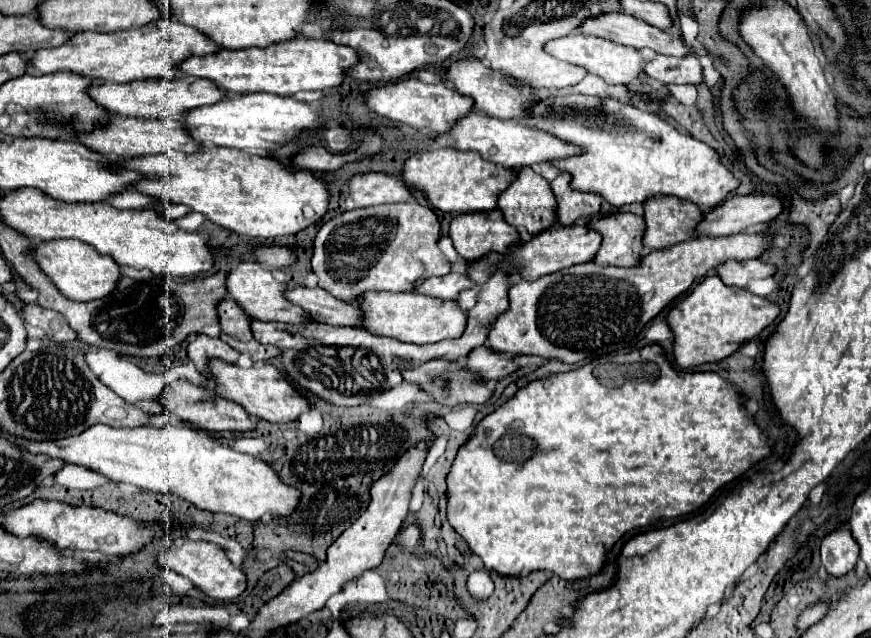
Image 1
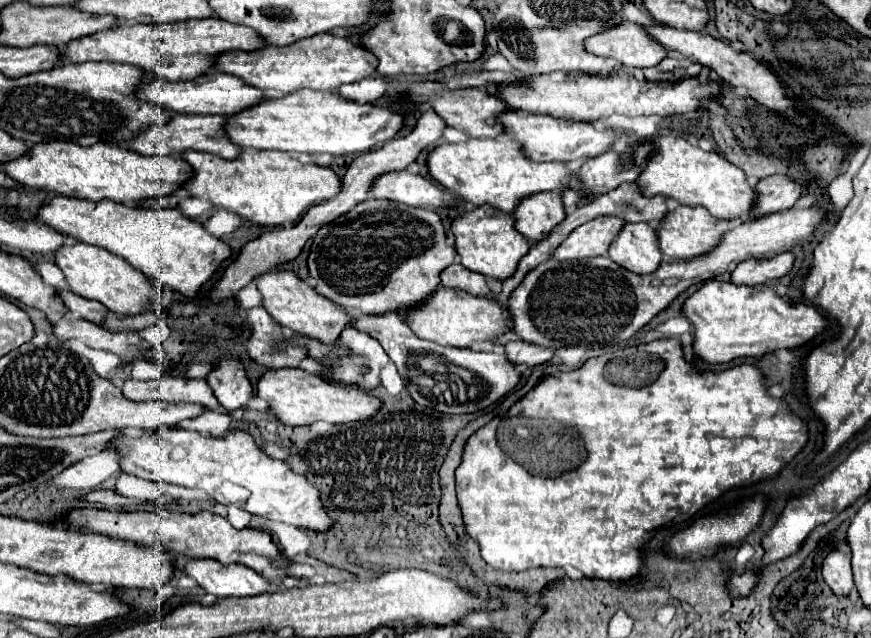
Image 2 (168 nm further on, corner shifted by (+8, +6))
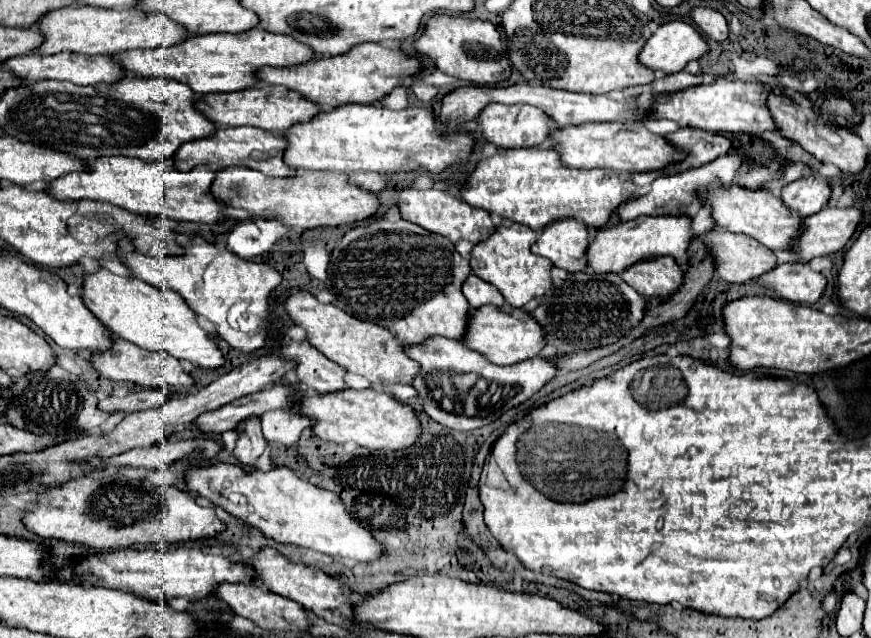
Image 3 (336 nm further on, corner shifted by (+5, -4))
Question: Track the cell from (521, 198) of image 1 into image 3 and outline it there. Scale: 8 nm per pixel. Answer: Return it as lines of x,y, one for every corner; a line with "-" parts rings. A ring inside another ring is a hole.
563,219
547,225
539,233
539,241
531,247
531,251
535,255
551,259
553,265
559,269
577,273
587,269
585,253
587,253
589,241
591,241
591,235
587,231
587,225
575,219

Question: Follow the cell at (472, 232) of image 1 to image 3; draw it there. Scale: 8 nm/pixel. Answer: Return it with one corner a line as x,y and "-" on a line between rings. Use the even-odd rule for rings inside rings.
513,223
511,227
497,227
497,231
483,243
473,247
473,259
471,267
475,275
481,279
493,283
505,297
505,301
513,307
523,307
531,299
545,295
547,291
553,289
553,279
551,279
551,269
553,263
545,257
533,255
531,245
537,241
537,233
529,227
523,227
519,223
-
483,261
487,267
477,267
477,263

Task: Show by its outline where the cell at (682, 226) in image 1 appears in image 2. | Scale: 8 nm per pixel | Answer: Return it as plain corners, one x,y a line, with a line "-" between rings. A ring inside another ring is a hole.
678,205
676,209
668,211
664,215
664,219
660,221
660,227
656,229
656,237
658,237
658,245
660,245
660,251
664,255
666,261
676,261
676,259
692,259
696,255
702,255
702,253
708,253
708,249
712,249
722,233
726,233
730,229
730,223
726,219
716,219
708,213
708,209
704,207
684,207
684,205

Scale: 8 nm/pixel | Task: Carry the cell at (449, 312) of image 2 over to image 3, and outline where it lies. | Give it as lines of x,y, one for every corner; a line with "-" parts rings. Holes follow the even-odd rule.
505,303
501,307
485,305
477,309
471,315
463,343
485,355
495,365
515,365
537,357
545,347
545,335
543,335
543,327
539,327
537,319
529,311
515,309
509,303

